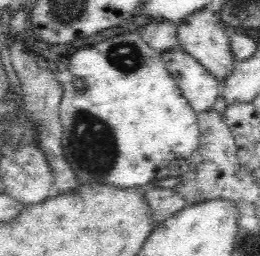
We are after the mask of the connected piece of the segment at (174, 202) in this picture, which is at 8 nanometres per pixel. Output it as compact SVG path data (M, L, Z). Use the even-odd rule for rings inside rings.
M151 186L145 193L145 200L153 210L155 225L187 206L187 201L177 190L163 186Z

